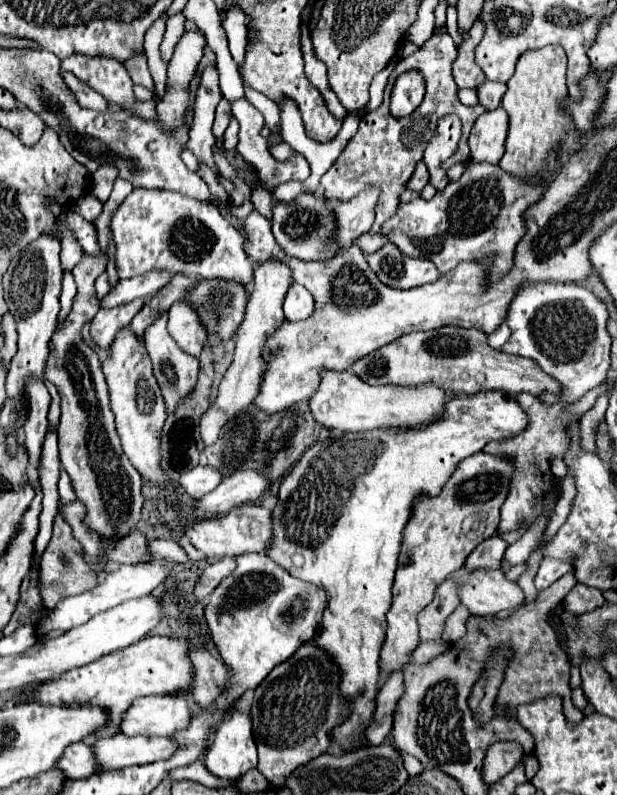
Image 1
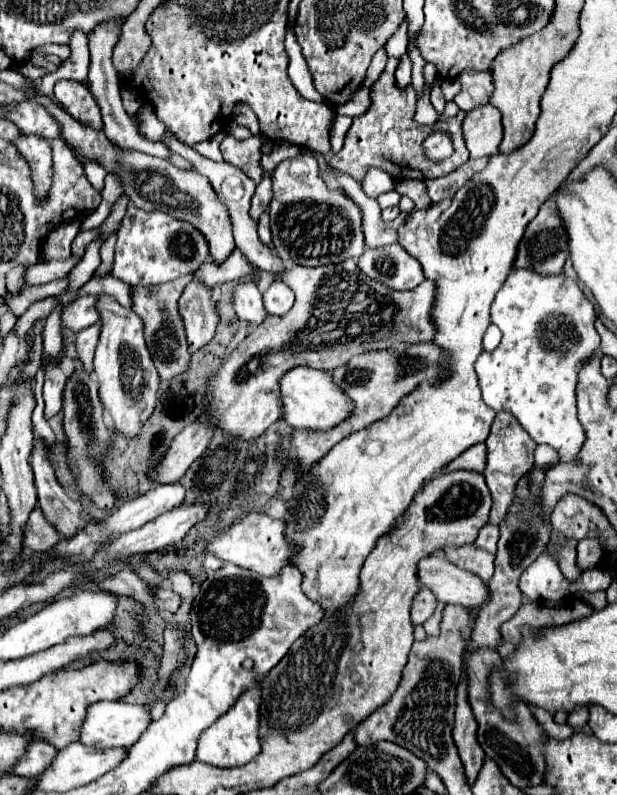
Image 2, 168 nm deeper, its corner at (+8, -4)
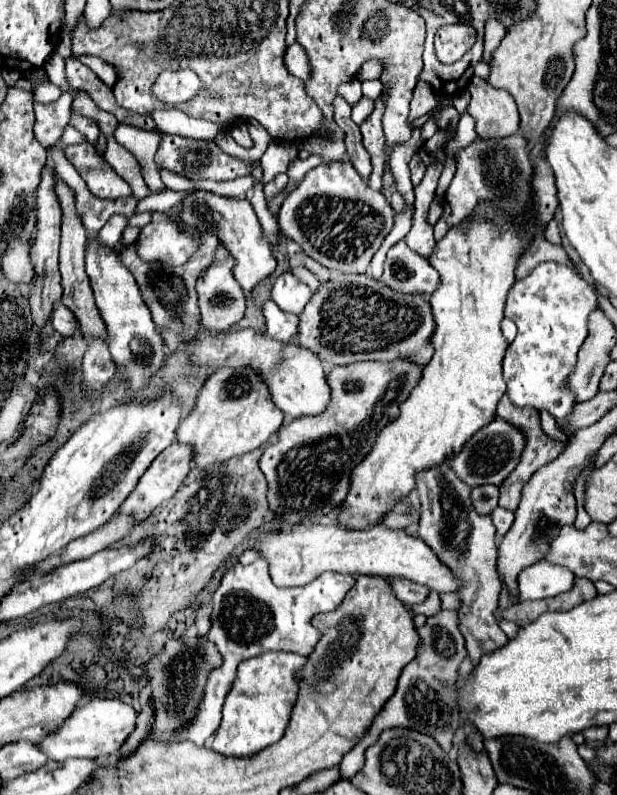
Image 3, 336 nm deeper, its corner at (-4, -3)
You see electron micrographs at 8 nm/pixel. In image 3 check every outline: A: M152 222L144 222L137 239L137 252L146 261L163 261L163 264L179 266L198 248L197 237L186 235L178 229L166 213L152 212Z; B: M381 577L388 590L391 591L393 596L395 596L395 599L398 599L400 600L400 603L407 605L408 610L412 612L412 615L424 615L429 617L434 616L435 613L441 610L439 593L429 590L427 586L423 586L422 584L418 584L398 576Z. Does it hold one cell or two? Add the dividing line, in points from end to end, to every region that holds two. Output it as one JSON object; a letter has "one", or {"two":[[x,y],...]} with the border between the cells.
{"A":"one","B":{"two":[[430,590],[420,603],[407,605]]}}

